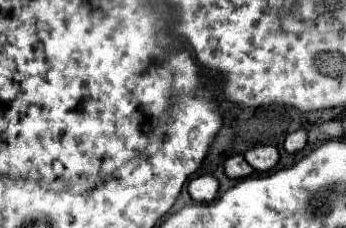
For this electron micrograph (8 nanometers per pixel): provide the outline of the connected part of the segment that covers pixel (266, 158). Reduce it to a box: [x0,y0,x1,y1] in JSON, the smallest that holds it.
[244,146,280,172]

